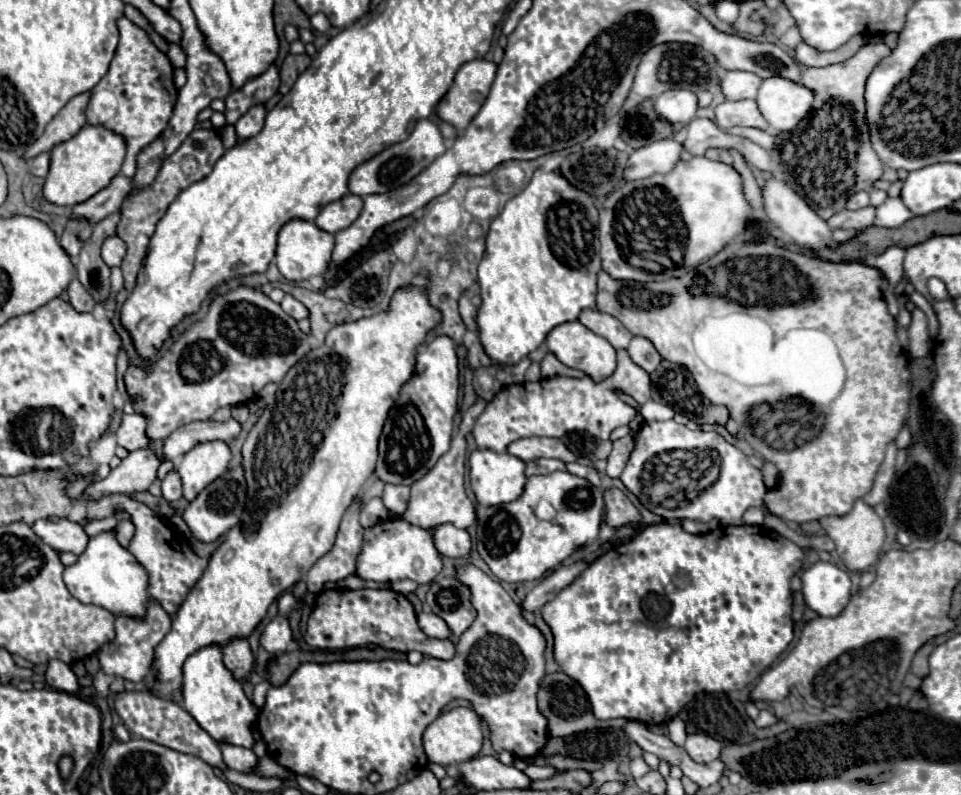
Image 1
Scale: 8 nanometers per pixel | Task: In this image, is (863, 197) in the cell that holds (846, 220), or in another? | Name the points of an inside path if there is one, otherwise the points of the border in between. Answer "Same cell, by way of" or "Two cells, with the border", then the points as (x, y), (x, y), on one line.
Two cells, with the border (846, 209), (855, 211), (860, 210), (861, 208), (866, 208), (870, 205)

